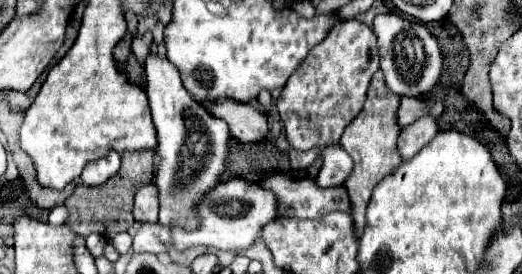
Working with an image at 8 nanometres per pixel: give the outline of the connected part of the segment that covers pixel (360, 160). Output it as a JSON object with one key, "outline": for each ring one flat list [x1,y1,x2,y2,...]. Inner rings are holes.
{"outline":[[376,71,370,83,370,89,368,89,368,99,364,103,364,109,344,129,342,139,340,139,340,145,354,159,354,171,344,185,352,201,352,219,354,219,358,237,366,225,366,207,370,203,374,185,378,185,378,181,382,181,386,175,394,173,394,169,398,169,398,165,402,163,402,155,396,145,398,135,400,135,400,125,398,125,398,115,396,115,398,107,400,107,400,95,392,93,384,81,384,75]]}

